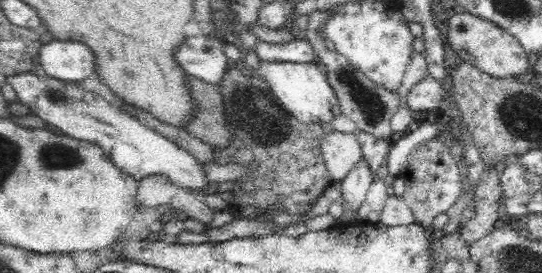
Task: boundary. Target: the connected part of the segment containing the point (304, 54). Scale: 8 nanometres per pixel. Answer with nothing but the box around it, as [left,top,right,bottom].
[254,38,316,64]

